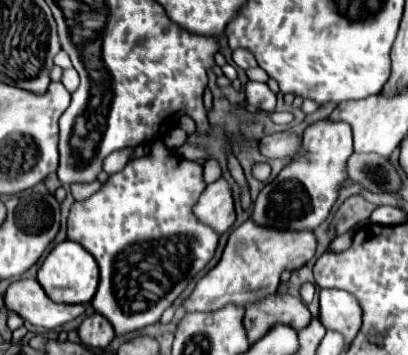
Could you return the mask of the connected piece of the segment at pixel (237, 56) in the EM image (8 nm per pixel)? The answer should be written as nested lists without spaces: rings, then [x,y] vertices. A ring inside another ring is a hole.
[[[235,49],[235,51],[233,51],[233,61],[235,61],[241,69],[257,67],[257,61],[255,61],[253,53],[249,53],[249,49]]]

